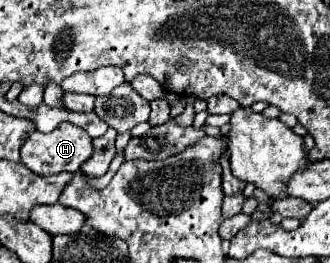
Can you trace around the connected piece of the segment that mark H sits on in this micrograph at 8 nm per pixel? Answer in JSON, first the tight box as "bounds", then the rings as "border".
{"bounds":[21,122,93,176],"border":[[[63,122],[57,126],[53,132],[43,134],[43,132],[33,132],[27,142],[21,148],[21,162],[33,170],[39,176],[53,176],[59,172],[77,172],[79,166],[93,154],[93,144],[89,134],[81,130],[79,126],[73,126],[71,122]]]}

